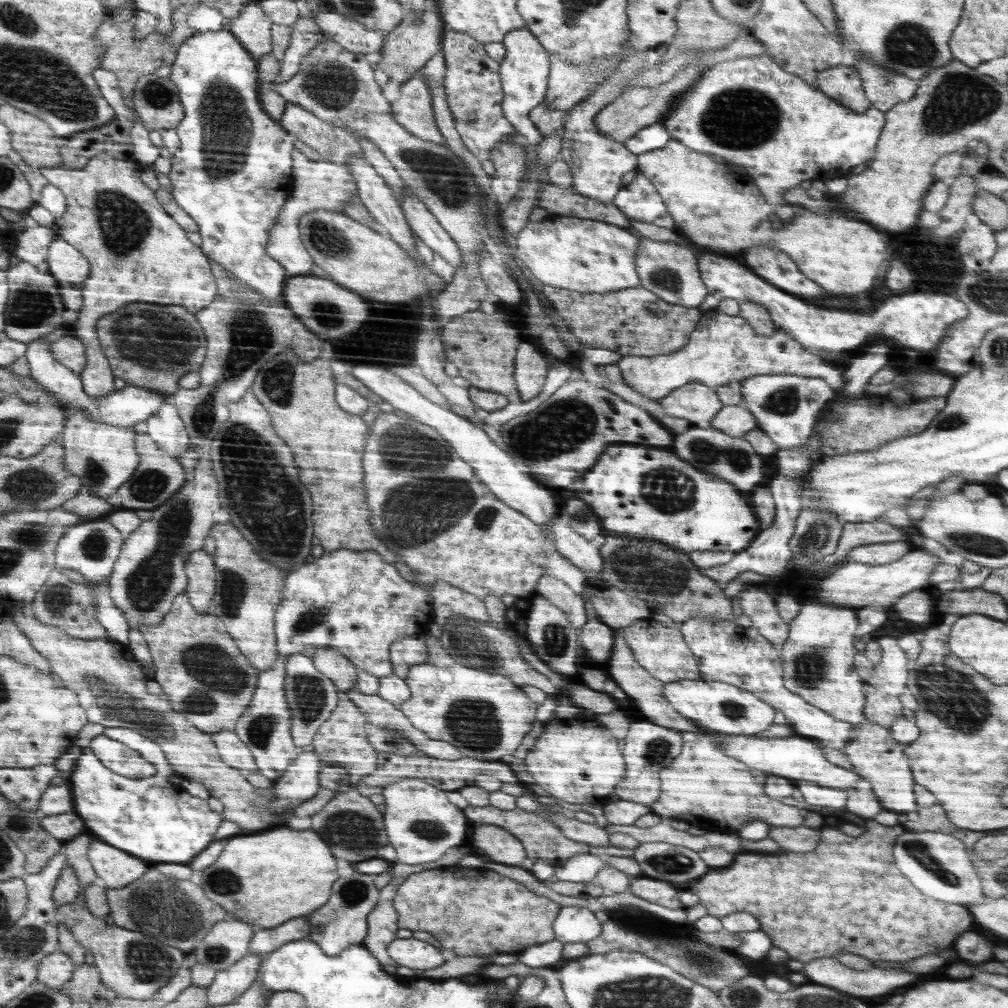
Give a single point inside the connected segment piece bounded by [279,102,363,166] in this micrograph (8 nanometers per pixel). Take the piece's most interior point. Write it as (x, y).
(333, 144)

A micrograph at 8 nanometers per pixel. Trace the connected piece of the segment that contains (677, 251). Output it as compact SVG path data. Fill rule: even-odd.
M642 235L638 242L637 269L644 288L657 293L658 298L684 308L699 308L704 302L708 291L702 282L697 259L692 251L672 241L656 241Z

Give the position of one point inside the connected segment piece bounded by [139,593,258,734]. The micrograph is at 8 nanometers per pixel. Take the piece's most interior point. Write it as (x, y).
(214, 692)

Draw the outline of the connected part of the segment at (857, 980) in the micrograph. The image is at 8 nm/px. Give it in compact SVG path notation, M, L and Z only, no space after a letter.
M818 958L804 963L802 972L808 976L808 980L814 980L818 984L826 984L828 987L838 988L854 996L870 996L870 998L888 994L890 990L900 988L918 978L916 974L900 970L870 968L857 971L840 964L840 961L834 958Z

